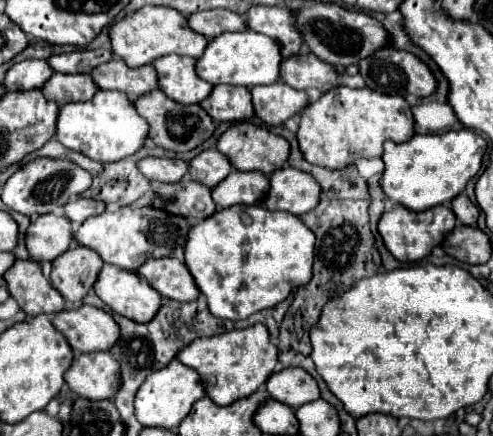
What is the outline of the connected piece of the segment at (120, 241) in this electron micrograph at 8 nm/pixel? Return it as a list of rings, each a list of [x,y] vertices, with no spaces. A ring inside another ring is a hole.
[[[120,207],[118,211],[104,211],[102,215],[86,219],[80,229],[76,229],[74,239],[100,253],[104,263],[118,265],[128,271],[138,271],[148,259],[168,257],[174,249],[186,247],[186,237],[192,225],[188,217],[174,217],[172,213],[162,213],[154,207]],[[170,225],[184,225],[184,229],[168,229]]]

